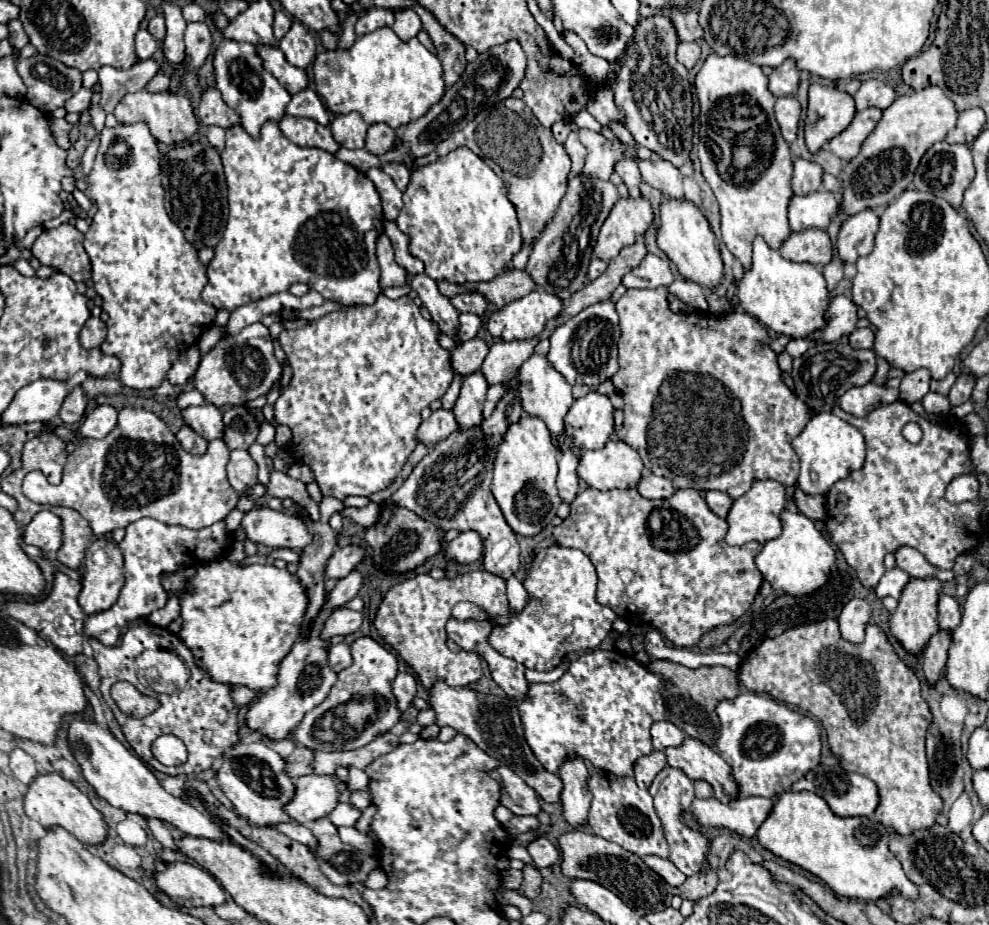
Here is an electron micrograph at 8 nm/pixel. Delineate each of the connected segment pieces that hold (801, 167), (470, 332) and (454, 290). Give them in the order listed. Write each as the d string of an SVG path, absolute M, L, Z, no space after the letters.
M796 159L794 161L794 169L792 169L792 191L796 195L808 195L812 191L816 191L822 183L822 167L814 161L808 159Z
M460 313L460 325L456 327L454 331L454 337L460 339L460 341L468 341L472 337L476 337L478 329L482 327L482 321L478 315L472 315L472 313Z
M440 281L440 283L438 283L438 289L440 289L440 293L442 293L442 295L446 295L446 297L452 297L452 295L458 295L458 293L464 293L464 291L468 291L470 287L456 285L456 283L448 283L448 281Z

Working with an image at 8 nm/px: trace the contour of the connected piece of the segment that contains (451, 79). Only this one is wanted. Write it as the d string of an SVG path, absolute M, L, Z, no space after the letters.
M420 5L398 8L393 11L396 12L397 10L407 8L414 9L414 11L420 15L420 19L422 19L422 29L430 35L430 39L432 39L432 43L434 43L434 49L436 49L436 55L438 55L438 59L442 61L442 67L444 67L444 71L442 71L444 83L446 83L446 87L452 87L452 85L456 83L456 79L460 79L460 75L464 73L464 67L466 67L464 45L462 45L452 33L448 33L448 31L436 21L436 17L434 17L428 9L420 7Z

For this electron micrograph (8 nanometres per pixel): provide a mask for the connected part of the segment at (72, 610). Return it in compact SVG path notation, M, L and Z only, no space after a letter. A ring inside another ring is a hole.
M56 571L54 573L54 585L42 601L34 601L34 603L6 601L6 603L2 603L2 607L6 609L6 613L10 617L26 623L28 627L36 629L40 635L48 637L58 647L58 651L62 651L64 655L78 655L78 653L82 653L82 641L84 641L82 625L86 619L82 607L78 605L80 589L82 589L82 583L78 579L70 579L62 571Z

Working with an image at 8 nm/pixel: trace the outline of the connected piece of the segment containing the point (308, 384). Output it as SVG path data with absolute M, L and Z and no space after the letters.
M380 295L376 299L376 303L372 305L358 305L358 307L350 307L346 311L334 311L334 313L328 313L316 321L312 321L308 327L300 327L300 329L294 329L294 331L282 331L278 341L282 345L282 349L286 351L288 355L288 361L290 361L290 367L292 367L292 379L290 383L286 385L286 389L280 393L278 401L274 403L274 423L278 425L288 425L292 429L292 441L288 445L288 453L290 457L296 459L296 463L302 463L302 465L308 465L320 485L320 491L322 495L332 495L336 499L344 499L348 495L372 495L384 487L388 487L388 483L400 473L402 465L406 463L406 459L410 457L410 453L414 451L416 447L416 431L422 423L422 417L420 417L420 411L424 407L428 407L434 399L440 399L452 379L454 379L454 373L452 373L452 367L450 367L450 351L442 349L438 345L438 335L440 335L440 327L432 321L432 319L424 319L420 315L420 309L418 305L406 295L406 297L400 297L396 301Z

